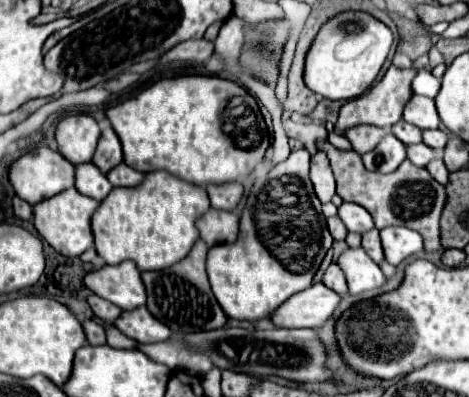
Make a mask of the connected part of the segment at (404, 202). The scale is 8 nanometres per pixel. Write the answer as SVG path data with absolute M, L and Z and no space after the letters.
M319 141L319 149L329 155L333 175L337 181L337 195L343 201L363 205L371 213L377 229L391 227L391 225L403 225L423 235L427 253L435 253L441 249L439 219L445 207L447 193L445 193L445 187L441 187L427 169L417 167L409 159L405 159L397 171L389 175L381 175L381 173L367 171L361 163L361 155L355 151L339 151L329 141Z

